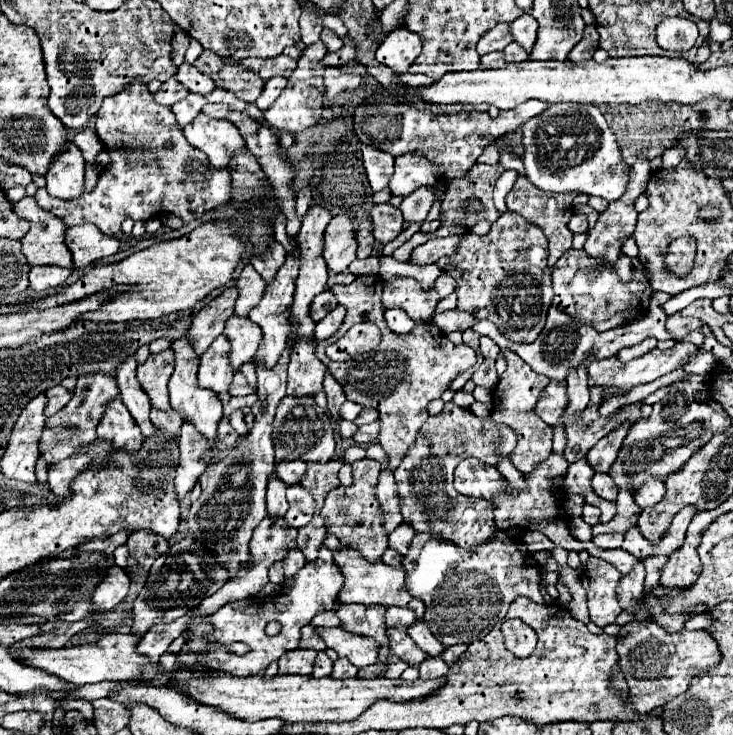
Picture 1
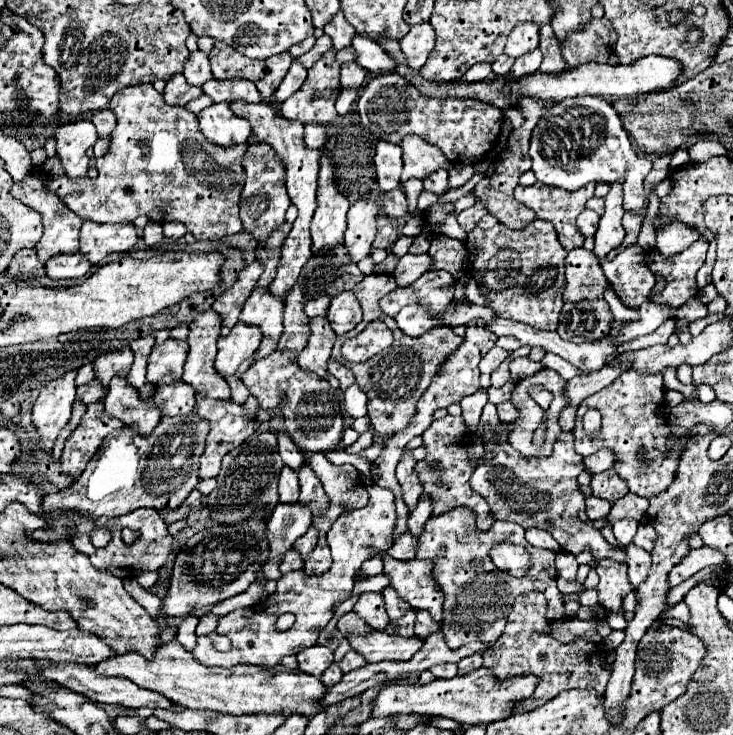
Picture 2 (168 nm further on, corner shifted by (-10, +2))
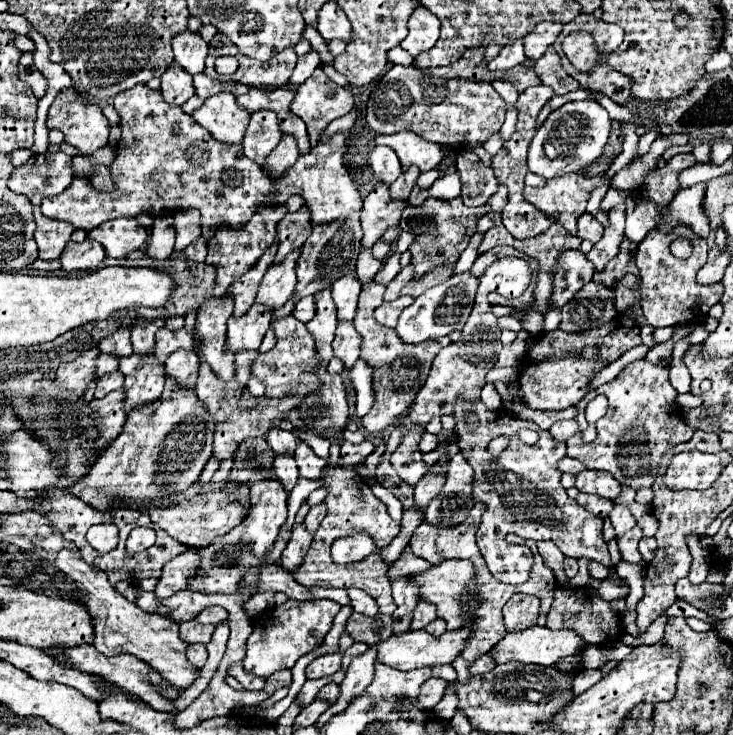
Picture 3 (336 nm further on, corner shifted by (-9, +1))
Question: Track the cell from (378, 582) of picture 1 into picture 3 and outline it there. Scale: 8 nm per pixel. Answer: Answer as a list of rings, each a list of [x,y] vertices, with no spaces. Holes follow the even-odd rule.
[[[444,560],[440,564],[434,564],[432,568],[416,574],[416,576],[410,576],[410,580],[420,588],[420,598],[424,598],[426,602],[436,606],[436,614],[438,614],[438,618],[446,620],[448,630],[458,630],[474,614],[474,608],[466,612],[458,604],[464,588],[474,588],[472,586],[472,576],[474,576],[472,562],[466,562],[466,560]]]

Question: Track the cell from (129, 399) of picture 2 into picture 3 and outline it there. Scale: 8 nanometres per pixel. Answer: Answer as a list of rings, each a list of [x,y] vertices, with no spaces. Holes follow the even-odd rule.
[[[132,354],[130,358],[120,360],[120,372],[124,374],[124,410],[130,412],[138,406],[152,404],[160,398],[164,390],[164,366],[158,366],[154,362],[154,356],[148,354],[146,358],[138,358],[138,354]]]

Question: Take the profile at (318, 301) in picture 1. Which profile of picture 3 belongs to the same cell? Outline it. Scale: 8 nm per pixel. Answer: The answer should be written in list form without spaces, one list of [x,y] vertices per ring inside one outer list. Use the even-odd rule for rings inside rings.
[[[306,296],[306,298],[302,298],[298,304],[296,304],[296,308],[294,308],[294,312],[292,312],[300,322],[310,322],[310,318],[314,318],[314,314],[316,314],[316,298],[314,296]]]

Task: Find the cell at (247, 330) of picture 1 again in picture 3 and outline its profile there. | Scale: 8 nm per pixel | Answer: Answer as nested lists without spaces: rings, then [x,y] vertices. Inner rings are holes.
[[[300,250],[290,252],[280,264],[270,266],[264,274],[254,304],[260,304],[268,310],[276,310],[288,302],[288,298],[294,292],[294,266],[300,258]]]

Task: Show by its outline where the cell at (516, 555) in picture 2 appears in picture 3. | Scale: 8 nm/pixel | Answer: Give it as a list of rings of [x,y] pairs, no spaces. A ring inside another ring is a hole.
[[[482,402],[458,404],[454,408],[454,418],[456,418],[454,430],[458,432],[460,450],[466,454],[468,462],[474,464],[472,496],[476,502],[482,502],[486,506],[476,536],[478,536],[480,552],[488,564],[488,570],[496,580],[506,584],[522,584],[528,580],[532,572],[534,558],[530,548],[508,544],[504,540],[508,532],[532,540],[552,540],[564,556],[598,560],[600,564],[612,568],[608,546],[602,538],[602,520],[592,516],[586,508],[578,506],[576,500],[570,500],[566,496],[566,490],[560,484],[562,472],[558,470],[558,462],[566,456],[566,442],[554,440],[548,430],[540,430],[538,424],[534,422],[526,424],[526,420],[510,418],[504,410],[490,412]],[[466,410],[478,416],[478,424],[474,432],[470,432],[470,426],[464,420],[464,416],[468,414]],[[520,428],[536,430],[540,436],[538,442],[534,446],[524,444],[516,436]],[[500,434],[506,434],[510,438],[510,446],[500,458],[494,458],[486,452],[486,448],[488,442]]]

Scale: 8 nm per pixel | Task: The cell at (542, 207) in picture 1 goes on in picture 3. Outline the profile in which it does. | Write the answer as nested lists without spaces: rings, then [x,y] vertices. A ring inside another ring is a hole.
[[[570,174],[562,178],[548,180],[542,188],[524,188],[524,200],[542,210],[548,218],[562,224],[568,234],[576,236],[576,220],[586,212],[586,202],[590,192],[600,186],[602,176]]]

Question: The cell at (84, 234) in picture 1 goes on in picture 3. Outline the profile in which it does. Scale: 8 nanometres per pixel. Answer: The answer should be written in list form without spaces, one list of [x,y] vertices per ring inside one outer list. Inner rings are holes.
[[[116,218],[90,230],[88,238],[100,242],[104,246],[106,256],[124,258],[126,254],[138,250],[146,242],[148,234],[136,218]]]

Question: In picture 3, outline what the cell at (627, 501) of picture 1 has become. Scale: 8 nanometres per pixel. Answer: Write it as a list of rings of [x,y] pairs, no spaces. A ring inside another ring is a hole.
[[[566,456],[566,458],[562,458],[562,462],[560,462],[560,470],[562,470],[562,472],[570,472],[570,474],[578,474],[578,472],[586,470],[586,464],[578,462],[576,458]]]

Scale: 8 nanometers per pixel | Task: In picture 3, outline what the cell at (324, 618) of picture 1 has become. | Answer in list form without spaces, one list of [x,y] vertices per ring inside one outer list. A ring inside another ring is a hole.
[[[352,612],[346,622],[346,634],[354,638],[354,642],[364,642],[368,646],[386,640],[392,634],[390,616],[378,614],[378,618],[366,618],[364,614]]]

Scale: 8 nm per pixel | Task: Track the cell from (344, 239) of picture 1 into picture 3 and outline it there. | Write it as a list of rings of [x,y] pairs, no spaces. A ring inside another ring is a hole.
[[[378,184],[366,198],[360,214],[362,224],[362,250],[370,250],[372,244],[384,234],[388,226],[394,226],[400,222],[400,214],[406,204],[394,202],[390,198],[388,186]]]

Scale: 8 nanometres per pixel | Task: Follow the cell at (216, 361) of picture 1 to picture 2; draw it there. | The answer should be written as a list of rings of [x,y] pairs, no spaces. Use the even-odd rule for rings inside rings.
[[[241,321],[229,331],[229,335],[219,337],[219,351],[215,359],[215,369],[227,377],[237,371],[237,367],[253,355],[261,345],[263,333],[255,325],[243,325]]]

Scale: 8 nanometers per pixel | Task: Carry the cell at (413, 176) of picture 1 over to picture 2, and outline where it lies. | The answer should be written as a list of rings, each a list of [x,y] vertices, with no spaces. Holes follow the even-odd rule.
[[[407,135],[399,143],[403,149],[403,175],[401,181],[407,181],[411,177],[425,179],[429,173],[437,169],[451,169],[451,163],[445,159],[441,149],[427,143],[419,135]]]

